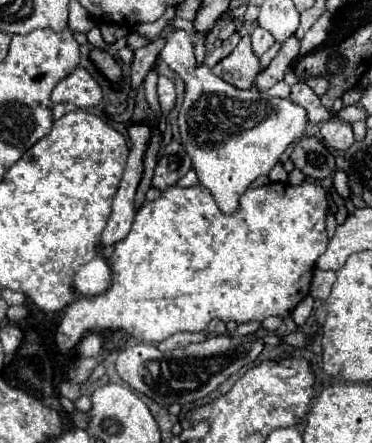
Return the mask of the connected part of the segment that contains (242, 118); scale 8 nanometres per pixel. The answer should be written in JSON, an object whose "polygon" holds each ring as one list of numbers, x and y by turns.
{"polygon":[[176,30,168,36,160,58,186,84,178,126,182,144,192,158,192,168,196,170,200,184,212,192,218,208,232,214,238,208,240,194,258,176,268,174,280,160,282,152,306,134,306,110,288,98,274,98,256,88,240,90,214,76,206,64,196,62,194,38,184,30]]}

